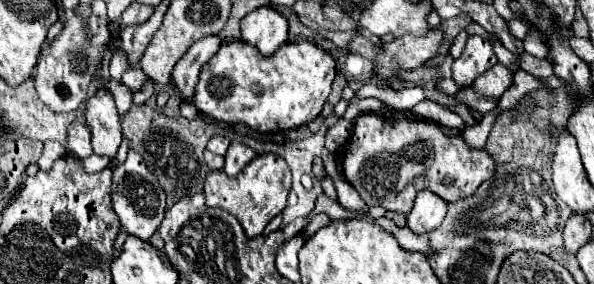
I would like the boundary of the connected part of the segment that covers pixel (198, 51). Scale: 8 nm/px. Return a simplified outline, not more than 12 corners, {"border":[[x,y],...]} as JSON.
{"border":[[204,36],[180,58],[172,78],[190,100],[200,68],[220,48]]}

